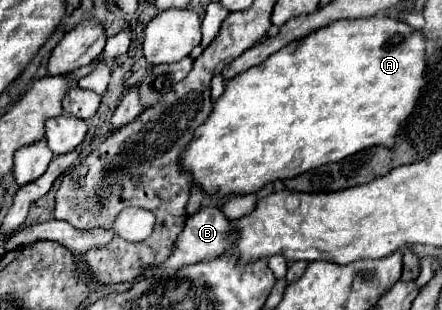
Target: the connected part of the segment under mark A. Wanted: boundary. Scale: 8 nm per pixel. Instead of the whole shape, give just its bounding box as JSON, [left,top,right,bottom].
[182,17,426,195]

